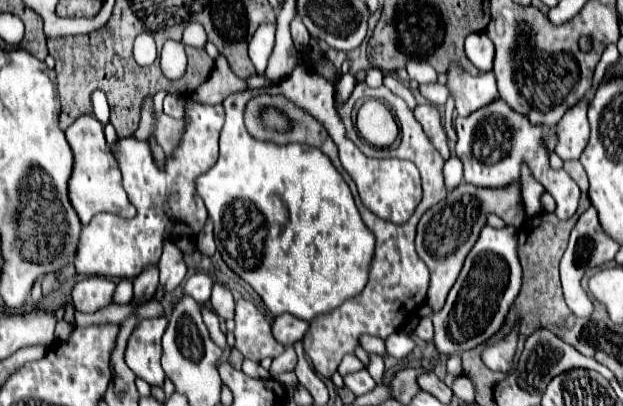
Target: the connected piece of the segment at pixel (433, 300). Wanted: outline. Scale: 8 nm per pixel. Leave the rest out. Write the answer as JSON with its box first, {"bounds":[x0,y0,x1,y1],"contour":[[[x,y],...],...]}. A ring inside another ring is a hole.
{"bounds":[416,183,526,309],"contour":[[[470,183],[458,185],[454,191],[448,193],[444,201],[430,207],[420,223],[418,223],[418,235],[416,235],[416,251],[420,259],[430,269],[430,289],[428,289],[428,305],[432,309],[440,309],[444,305],[444,299],[448,291],[452,289],[454,281],[458,279],[464,259],[474,247],[474,243],[480,237],[482,227],[486,225],[486,217],[490,213],[500,215],[508,225],[520,227],[526,211],[520,197],[520,187],[516,183],[510,183],[500,189],[488,189],[488,187],[476,187]]]}

